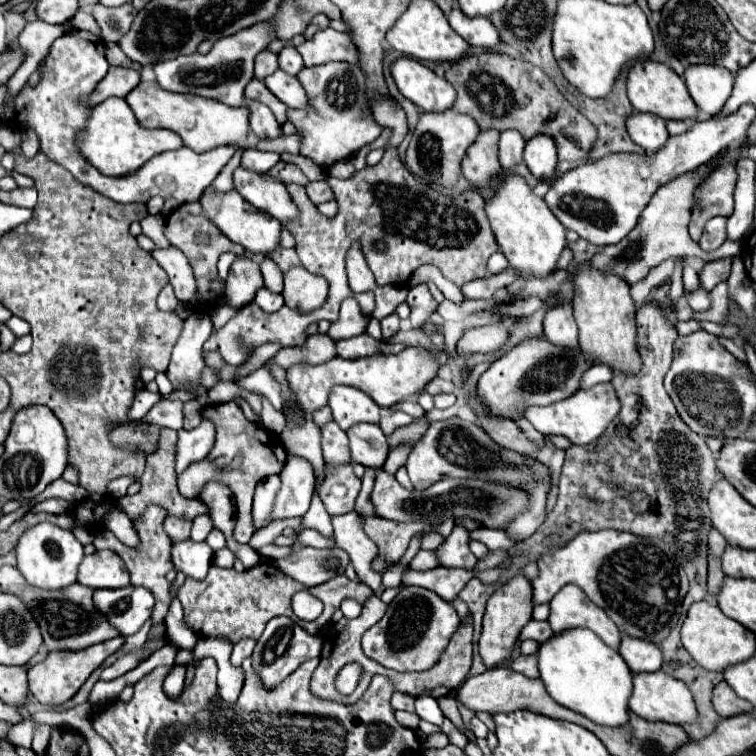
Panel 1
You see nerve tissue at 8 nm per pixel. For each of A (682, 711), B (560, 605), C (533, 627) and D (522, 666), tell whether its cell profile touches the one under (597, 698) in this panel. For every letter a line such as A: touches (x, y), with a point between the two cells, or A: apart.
A: touches (631, 692)
B: touches (593, 634)
C: touches (548, 640)
D: touches (537, 665)

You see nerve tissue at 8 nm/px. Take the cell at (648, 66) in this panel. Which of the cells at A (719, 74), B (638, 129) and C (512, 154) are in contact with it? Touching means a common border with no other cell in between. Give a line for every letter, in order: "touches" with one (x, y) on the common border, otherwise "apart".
A: touches (692, 97)
B: touches (651, 114)
C: apart

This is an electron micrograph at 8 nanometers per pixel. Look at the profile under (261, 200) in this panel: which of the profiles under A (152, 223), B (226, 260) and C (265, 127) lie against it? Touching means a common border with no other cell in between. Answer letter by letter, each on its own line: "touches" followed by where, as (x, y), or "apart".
A: apart
B: apart
C: apart

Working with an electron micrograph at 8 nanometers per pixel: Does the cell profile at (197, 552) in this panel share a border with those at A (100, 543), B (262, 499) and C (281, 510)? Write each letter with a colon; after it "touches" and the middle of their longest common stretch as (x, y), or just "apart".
A: touches (171, 556)
B: apart
C: apart

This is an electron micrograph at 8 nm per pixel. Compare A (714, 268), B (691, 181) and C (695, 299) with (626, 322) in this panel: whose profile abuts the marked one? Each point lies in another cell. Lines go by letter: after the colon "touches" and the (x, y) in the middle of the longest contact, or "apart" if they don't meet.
A: apart
B: touches (608, 275)
C: apart

